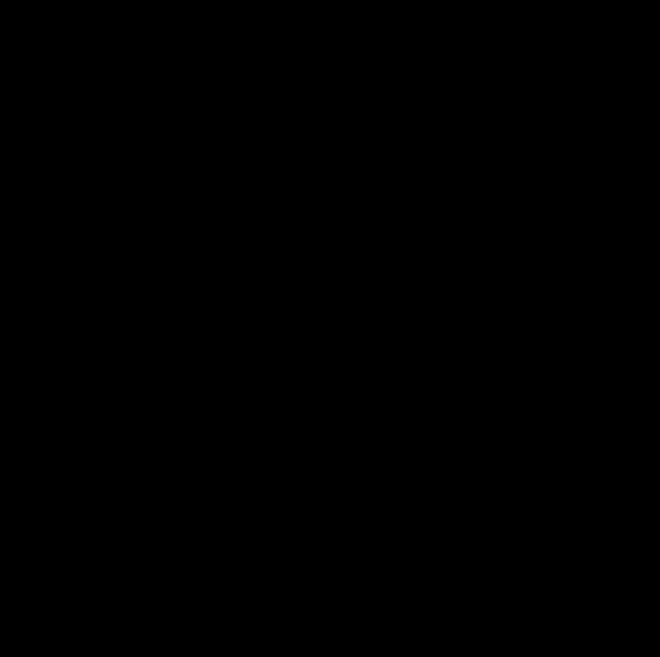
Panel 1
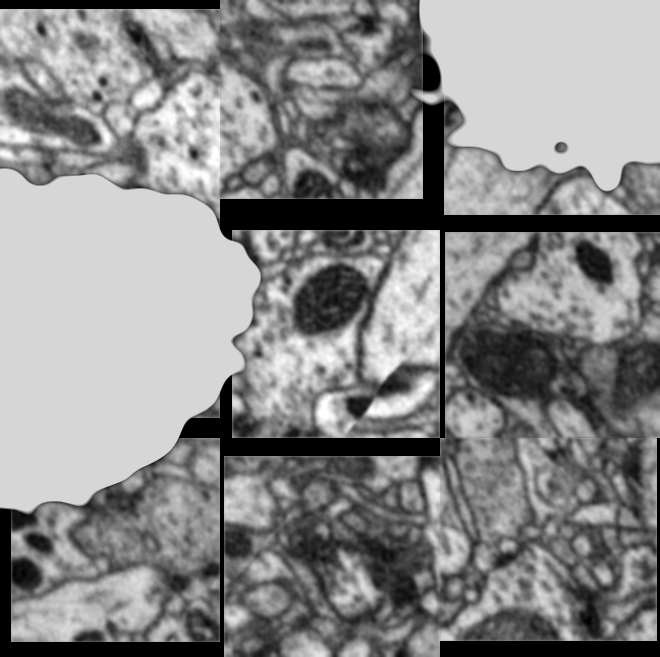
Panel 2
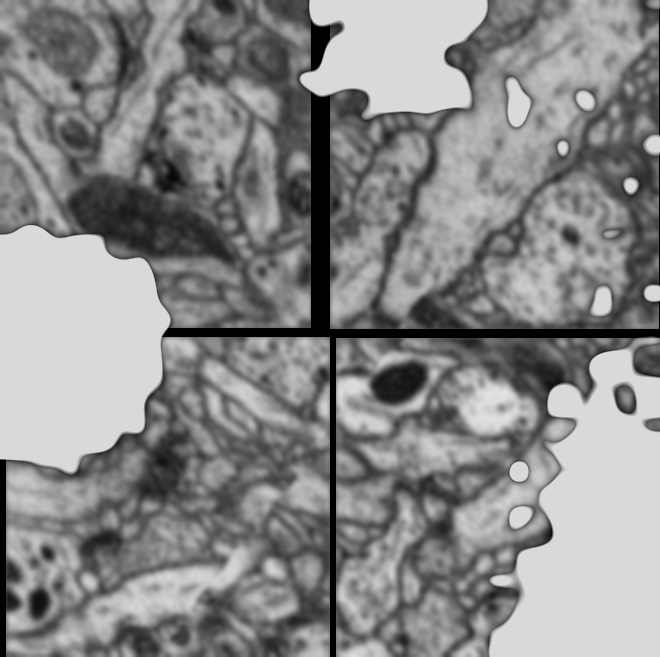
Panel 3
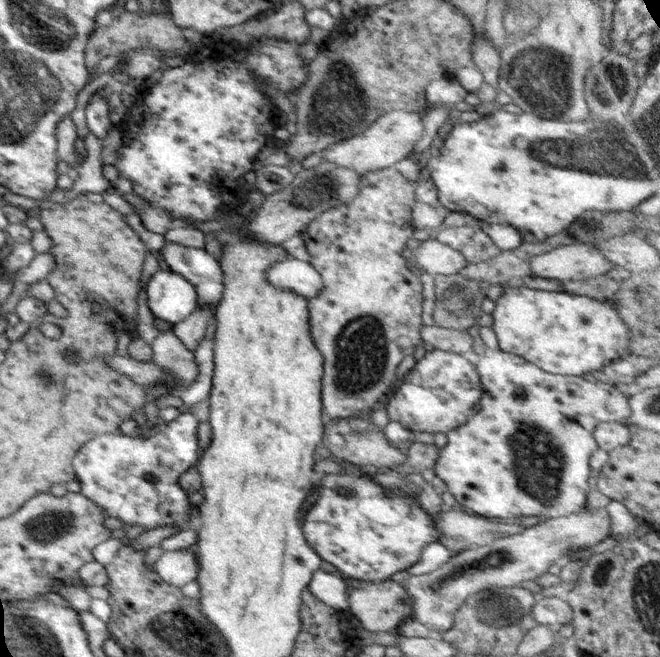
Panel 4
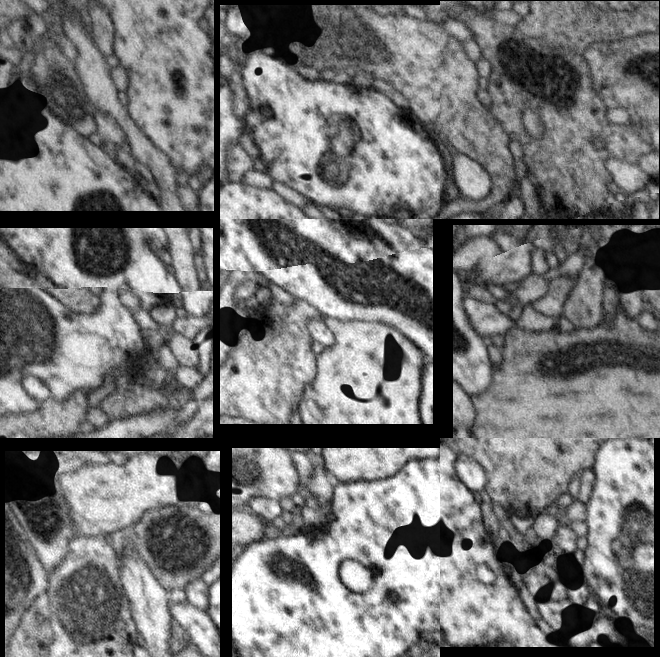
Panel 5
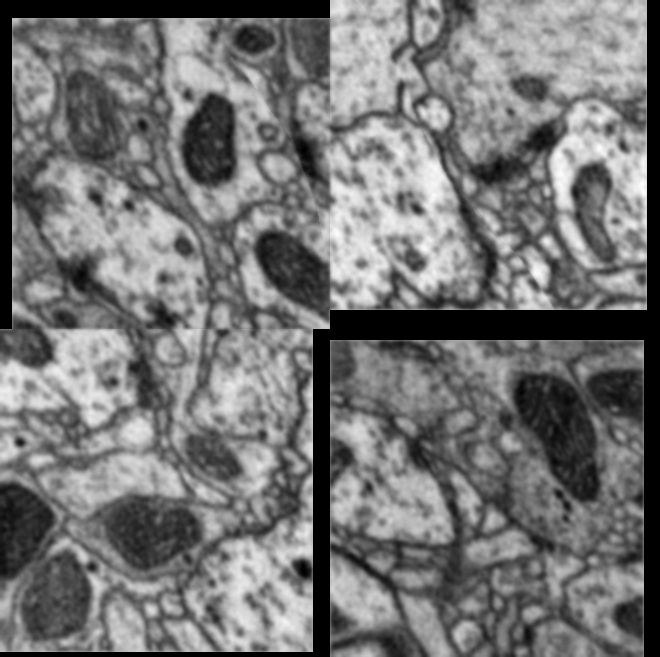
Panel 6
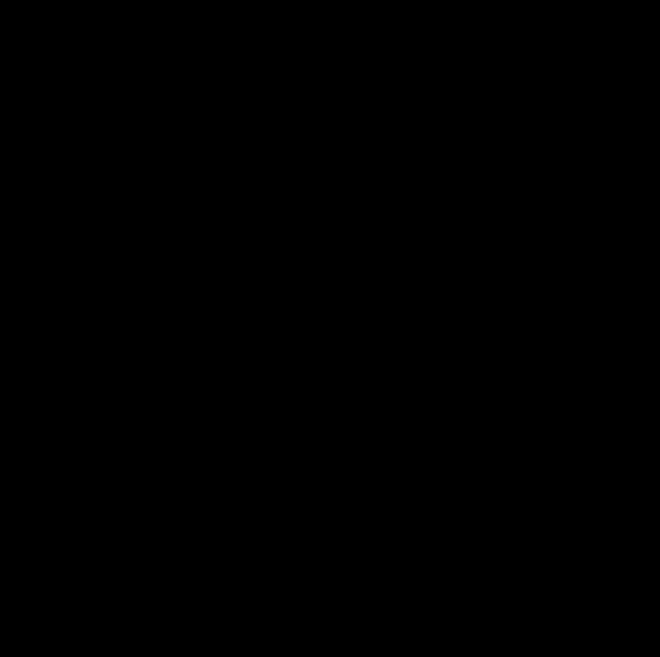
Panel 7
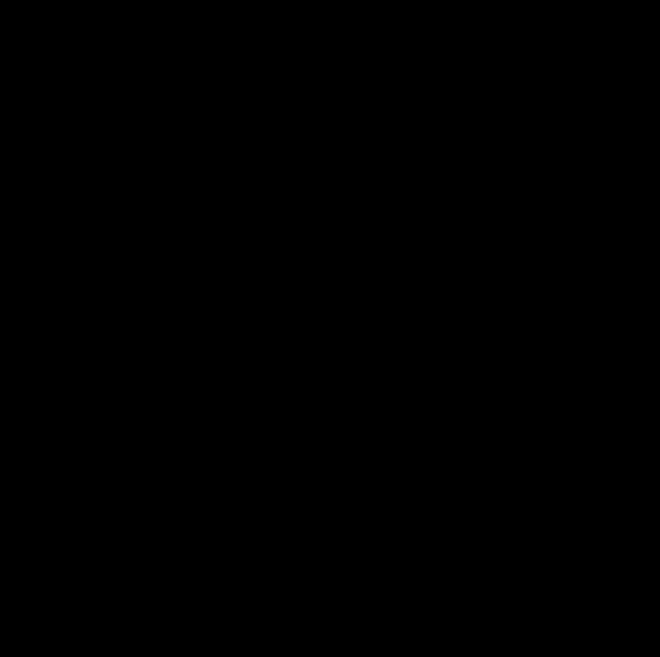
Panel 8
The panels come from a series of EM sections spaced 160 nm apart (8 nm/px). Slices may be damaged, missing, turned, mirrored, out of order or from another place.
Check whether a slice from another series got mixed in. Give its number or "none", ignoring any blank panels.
none

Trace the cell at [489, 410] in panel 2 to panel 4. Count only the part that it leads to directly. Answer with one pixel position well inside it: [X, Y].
[169, 299]

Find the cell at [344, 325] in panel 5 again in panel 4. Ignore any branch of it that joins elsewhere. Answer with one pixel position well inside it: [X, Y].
[252, 562]

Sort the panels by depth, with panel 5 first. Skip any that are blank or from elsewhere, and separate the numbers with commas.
5, 6, 4, 2, 3

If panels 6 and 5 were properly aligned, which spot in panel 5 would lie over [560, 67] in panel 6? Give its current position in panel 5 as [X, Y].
[609, 428]

